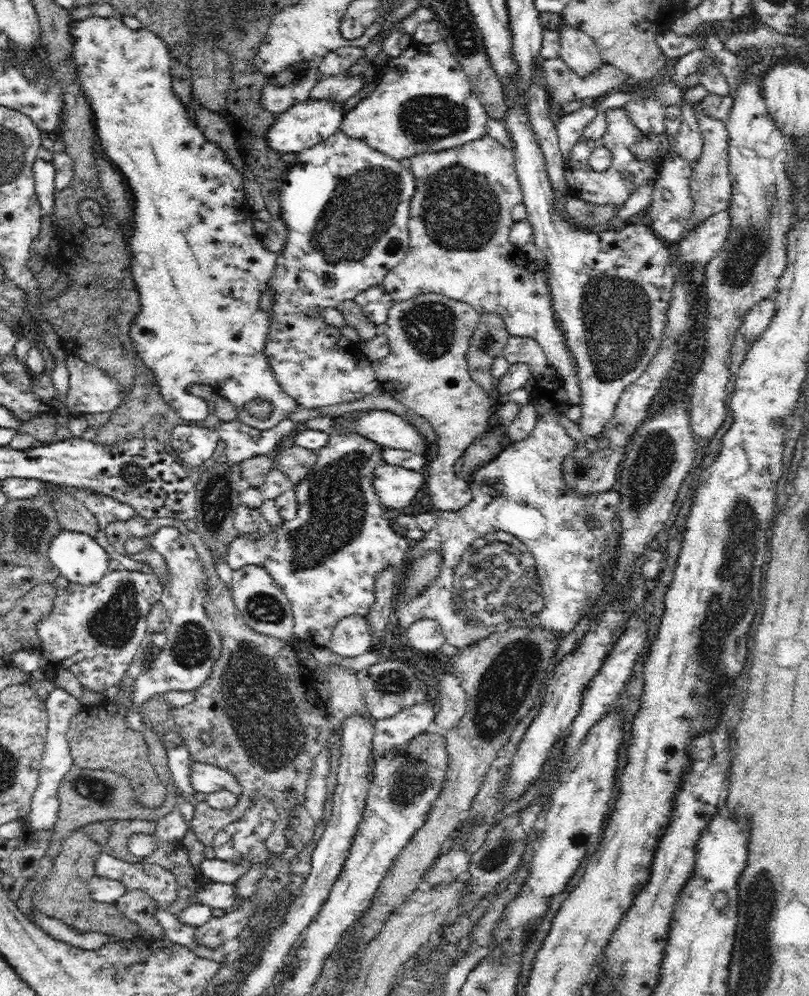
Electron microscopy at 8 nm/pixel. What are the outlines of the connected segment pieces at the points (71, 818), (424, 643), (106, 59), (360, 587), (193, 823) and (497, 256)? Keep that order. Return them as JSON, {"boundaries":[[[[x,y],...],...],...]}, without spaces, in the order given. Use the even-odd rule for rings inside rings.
{"boundaries":[[[[78,765],[62,777],[58,790],[59,811],[55,825],[52,828],[52,840],[47,850],[50,857],[60,852],[63,838],[71,835],[88,823],[112,819],[134,820],[146,818],[148,807],[137,804],[131,782],[123,775],[112,769],[83,769]]],[[[420,619],[407,628],[409,644],[423,652],[439,653],[442,644],[446,643],[442,627],[437,620]]],[[[116,14],[114,17],[103,18],[100,16],[88,16],[85,20],[79,20],[70,24],[72,37],[72,59],[76,61],[77,80],[82,91],[90,101],[90,108],[93,112],[93,121],[95,121],[95,132],[100,139],[101,146],[107,158],[113,162],[119,172],[126,179],[127,186],[133,192],[133,212],[134,212],[134,235],[129,238],[129,247],[131,252],[130,267],[132,267],[132,279],[136,283],[136,289],[140,293],[140,310],[132,320],[130,326],[130,338],[132,345],[138,356],[144,361],[144,364],[154,371],[156,380],[161,390],[164,400],[178,413],[180,419],[185,422],[190,420],[205,420],[207,418],[207,402],[198,396],[192,395],[188,391],[192,384],[208,384],[215,389],[228,402],[235,405],[239,420],[252,428],[258,430],[269,430],[275,428],[280,422],[289,419],[290,414],[300,405],[289,394],[286,394],[280,383],[276,381],[272,367],[268,363],[268,357],[264,353],[264,344],[268,338],[268,328],[270,328],[270,311],[263,311],[258,305],[262,292],[268,290],[268,281],[274,274],[278,254],[268,250],[261,241],[253,228],[254,213],[246,202],[244,190],[244,179],[242,173],[235,169],[230,159],[225,155],[218,145],[210,142],[199,127],[196,121],[191,120],[185,106],[176,97],[172,89],[171,66],[173,65],[172,55],[166,46],[162,37],[159,37],[149,29],[140,28],[140,30],[130,30],[123,23],[123,15]],[[251,400],[267,400],[273,409],[271,415],[266,420],[253,419],[250,413],[246,411],[245,404]]],[[[354,430],[330,432],[328,444],[317,452],[316,465],[310,473],[294,486],[298,511],[295,520],[283,521],[280,526],[271,526],[262,518],[258,509],[236,508],[233,525],[239,535],[230,542],[226,561],[233,570],[247,565],[264,568],[291,602],[295,627],[294,634],[308,645],[330,646],[333,630],[344,617],[368,614],[374,604],[374,582],[389,567],[406,570],[410,550],[407,537],[401,537],[384,517],[375,487],[375,469],[383,463],[384,447],[366,439]],[[259,532],[260,538],[251,540],[246,536]]],[[[138,514],[127,521],[111,522],[106,528],[106,538],[108,542],[119,552],[126,556],[125,542],[130,537],[149,539],[154,531],[166,526],[177,528],[182,534],[185,534],[194,545],[200,565],[204,569],[204,577],[207,582],[207,590],[204,597],[204,604],[207,617],[215,623],[216,630],[219,631],[219,637],[222,639],[221,654],[212,668],[208,682],[204,681],[204,686],[200,690],[194,690],[195,700],[183,708],[171,709],[172,719],[180,725],[180,735],[185,740],[186,746],[190,751],[192,760],[196,762],[207,762],[214,766],[229,770],[238,783],[240,783],[240,795],[237,796],[236,806],[232,810],[220,810],[212,808],[208,802],[202,801],[196,804],[193,819],[189,822],[189,829],[197,836],[198,840],[205,846],[213,844],[213,838],[224,826],[242,818],[244,812],[252,806],[256,796],[266,796],[277,810],[277,821],[274,828],[267,838],[266,846],[270,853],[280,855],[288,841],[284,837],[284,830],[289,828],[290,813],[297,804],[303,804],[305,800],[305,790],[307,780],[311,773],[313,760],[322,751],[326,749],[328,736],[330,736],[331,725],[327,719],[327,706],[324,706],[315,694],[316,676],[312,670],[305,668],[298,660],[297,649],[286,639],[277,639],[268,637],[265,634],[256,632],[251,626],[247,625],[244,617],[234,604],[231,587],[226,586],[218,577],[215,570],[216,559],[211,550],[206,546],[202,537],[197,531],[190,531],[184,521],[170,520],[169,517],[151,519],[144,518]],[[209,732],[212,743],[204,745],[200,734]]],[[[487,134],[448,150],[415,154],[409,159],[409,169],[416,179],[408,222],[409,248],[404,260],[392,270],[388,270],[384,276],[382,285],[386,292],[392,300],[398,302],[410,300],[420,294],[443,294],[448,298],[467,302],[481,314],[498,313],[512,336],[533,339],[543,348],[548,362],[555,367],[557,374],[565,382],[568,402],[578,405],[580,387],[577,366],[553,309],[548,274],[540,267],[538,272],[536,268],[532,268],[534,273],[530,273],[530,268],[526,268],[526,280],[516,280],[522,276],[512,257],[519,248],[509,241],[509,233],[514,223],[511,219],[512,208],[523,202],[523,194],[514,167],[513,152]]]]}

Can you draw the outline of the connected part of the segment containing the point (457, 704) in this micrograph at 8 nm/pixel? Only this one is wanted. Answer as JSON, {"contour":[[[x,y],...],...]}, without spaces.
{"contour":[[[438,673],[436,676],[439,679],[440,711],[434,721],[440,728],[450,730],[466,712],[465,690],[461,688],[460,679],[454,678],[450,673]]]}

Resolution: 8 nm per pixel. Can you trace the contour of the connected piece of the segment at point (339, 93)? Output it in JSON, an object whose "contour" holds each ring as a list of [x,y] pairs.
{"contour":[[[344,72],[323,78],[310,92],[310,99],[324,100],[344,103],[348,98],[352,98],[365,86],[363,76],[349,76]]]}

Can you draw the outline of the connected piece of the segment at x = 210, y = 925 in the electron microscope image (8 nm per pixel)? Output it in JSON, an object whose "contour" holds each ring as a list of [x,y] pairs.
{"contour":[[[243,899],[238,910],[227,910],[220,918],[210,918],[206,924],[197,928],[195,938],[199,946],[216,948],[239,934],[248,927],[249,919],[255,912],[255,902]]]}

